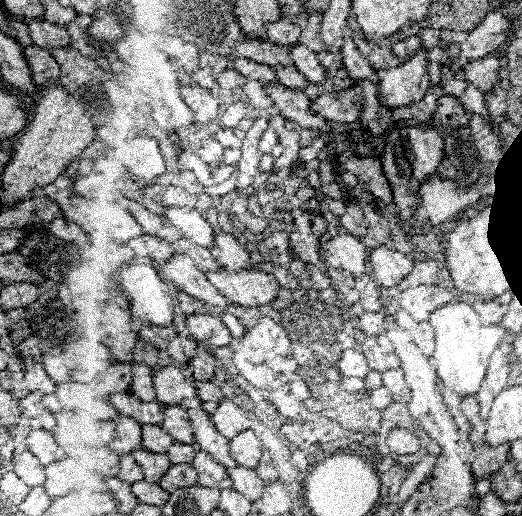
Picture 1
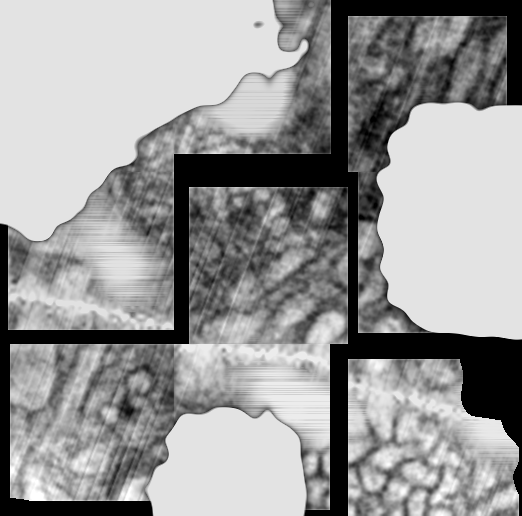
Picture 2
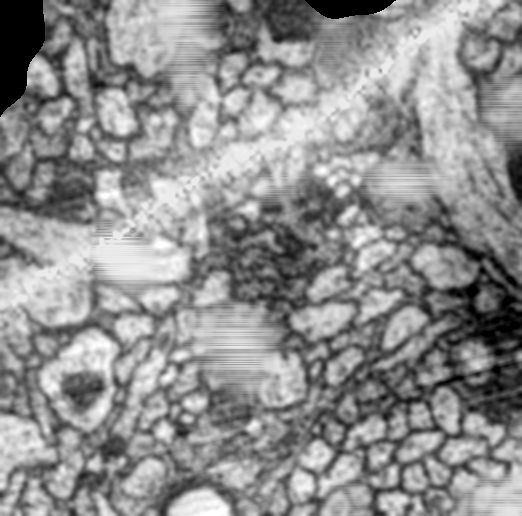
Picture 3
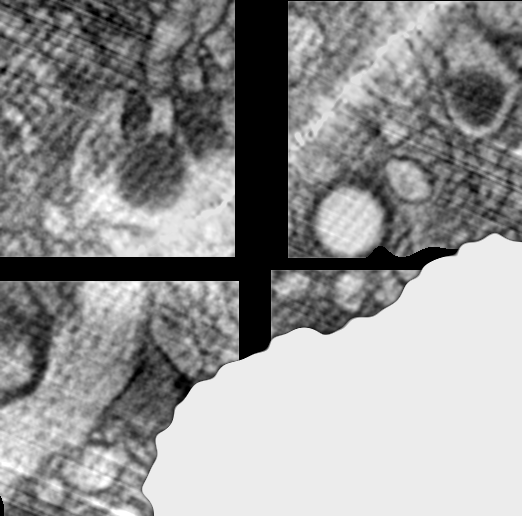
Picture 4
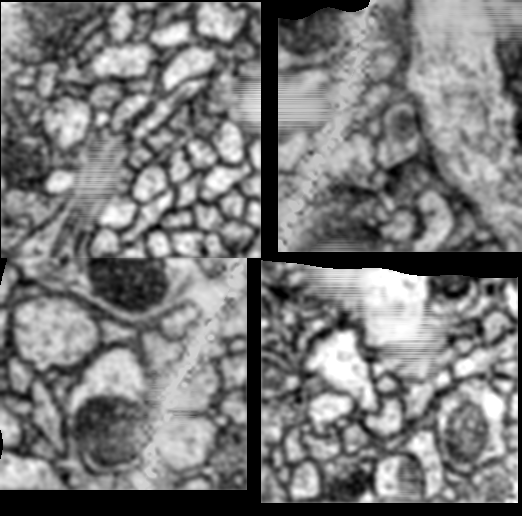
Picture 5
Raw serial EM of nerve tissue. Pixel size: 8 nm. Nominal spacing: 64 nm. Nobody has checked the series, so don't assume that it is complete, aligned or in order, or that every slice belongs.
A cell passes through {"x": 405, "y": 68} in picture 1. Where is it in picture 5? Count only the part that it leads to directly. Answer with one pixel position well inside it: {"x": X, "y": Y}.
{"x": 335, "y": 357}

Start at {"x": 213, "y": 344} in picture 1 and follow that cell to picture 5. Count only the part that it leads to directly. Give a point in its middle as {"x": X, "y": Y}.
{"x": 130, "y": 107}

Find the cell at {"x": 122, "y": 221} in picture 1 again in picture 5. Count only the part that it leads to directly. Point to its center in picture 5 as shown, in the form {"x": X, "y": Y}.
{"x": 214, "y": 20}

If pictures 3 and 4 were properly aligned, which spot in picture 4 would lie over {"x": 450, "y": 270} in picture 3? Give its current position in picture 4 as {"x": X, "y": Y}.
{"x": 93, "y": 468}

